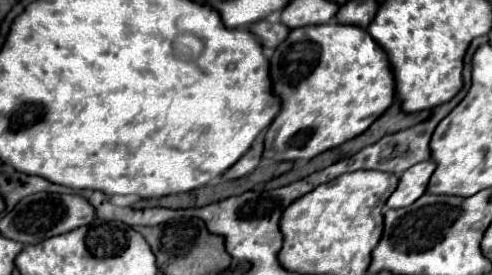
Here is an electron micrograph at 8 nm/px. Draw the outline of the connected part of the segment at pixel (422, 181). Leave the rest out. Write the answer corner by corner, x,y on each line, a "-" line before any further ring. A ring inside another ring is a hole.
422,161
414,167
410,167
408,171
404,171
400,175
400,183
398,183
396,191
386,201
386,207
388,209
398,209
398,207
412,205
426,191
428,179
434,173
434,169
436,169
434,161

